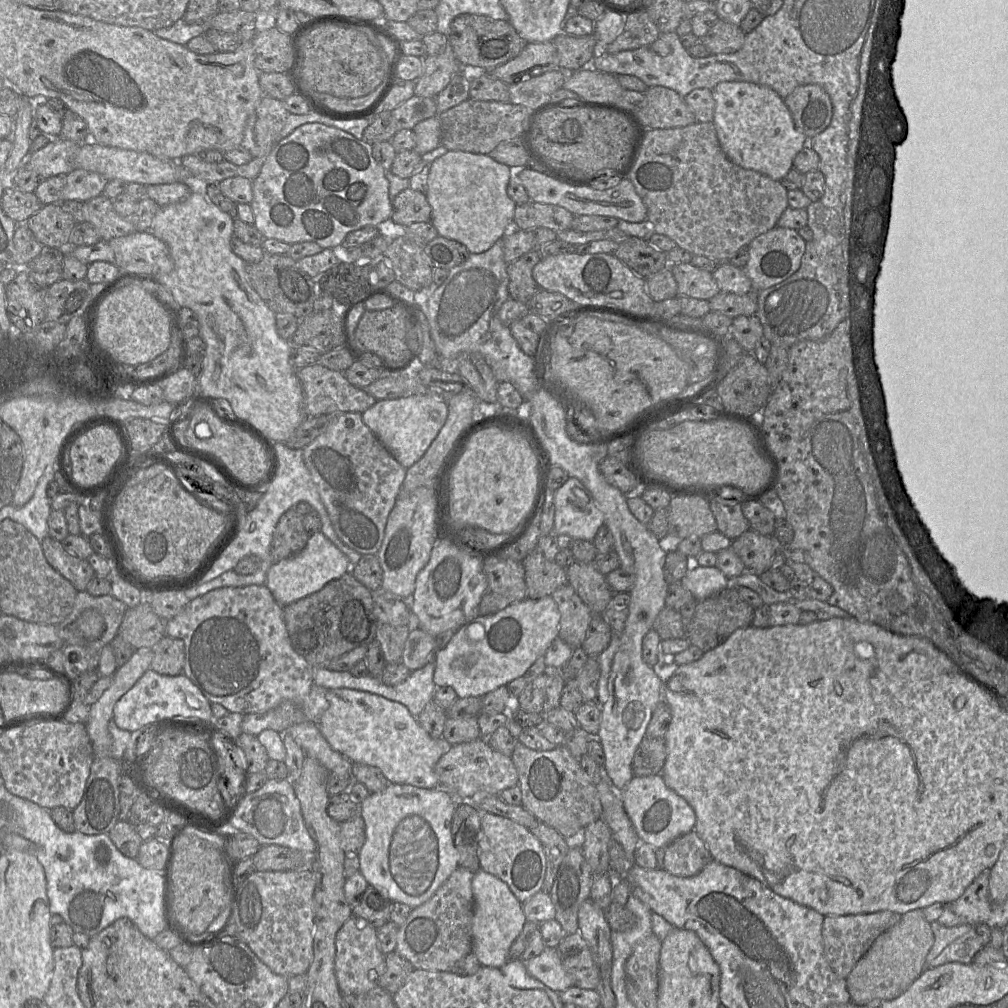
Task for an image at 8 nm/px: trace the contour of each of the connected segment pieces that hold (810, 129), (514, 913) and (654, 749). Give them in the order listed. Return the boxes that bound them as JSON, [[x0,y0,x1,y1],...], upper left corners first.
[[784,85,832,137],[472,868,527,968],[631,736,666,777]]

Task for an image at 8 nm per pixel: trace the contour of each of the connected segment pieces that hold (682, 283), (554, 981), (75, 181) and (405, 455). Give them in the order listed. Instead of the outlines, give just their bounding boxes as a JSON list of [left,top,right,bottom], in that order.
[[669,263,720,300],[523,947,575,993],[61,169,108,202],[362,393,448,469]]

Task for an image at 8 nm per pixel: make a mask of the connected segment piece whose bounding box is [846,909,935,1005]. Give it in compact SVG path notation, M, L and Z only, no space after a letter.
M914 909L903 914L898 923L875 939L846 978L851 1002L869 1005L900 996L926 968L926 956L934 940L931 923L925 918L923 909Z

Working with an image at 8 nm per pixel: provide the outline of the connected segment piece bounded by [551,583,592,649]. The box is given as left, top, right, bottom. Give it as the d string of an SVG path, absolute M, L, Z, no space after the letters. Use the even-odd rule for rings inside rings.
M568 583L551 594L560 613L558 637L573 649L581 647L591 620L589 607Z

